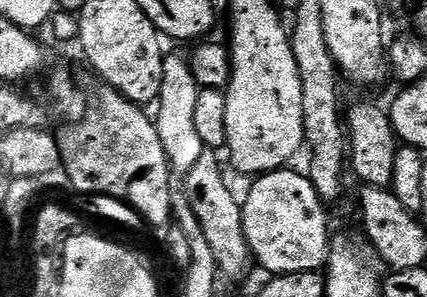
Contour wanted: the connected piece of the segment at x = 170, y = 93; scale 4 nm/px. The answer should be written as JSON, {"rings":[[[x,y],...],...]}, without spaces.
{"rings":[[[167,55],[164,62],[164,78],[160,82],[160,94],[156,101],[158,116],[154,120],[156,130],[160,134],[160,146],[164,146],[164,154],[170,163],[171,173],[175,177],[185,178],[200,162],[204,145],[200,142],[200,134],[196,134],[196,98],[200,89],[189,59],[182,56]]]}

